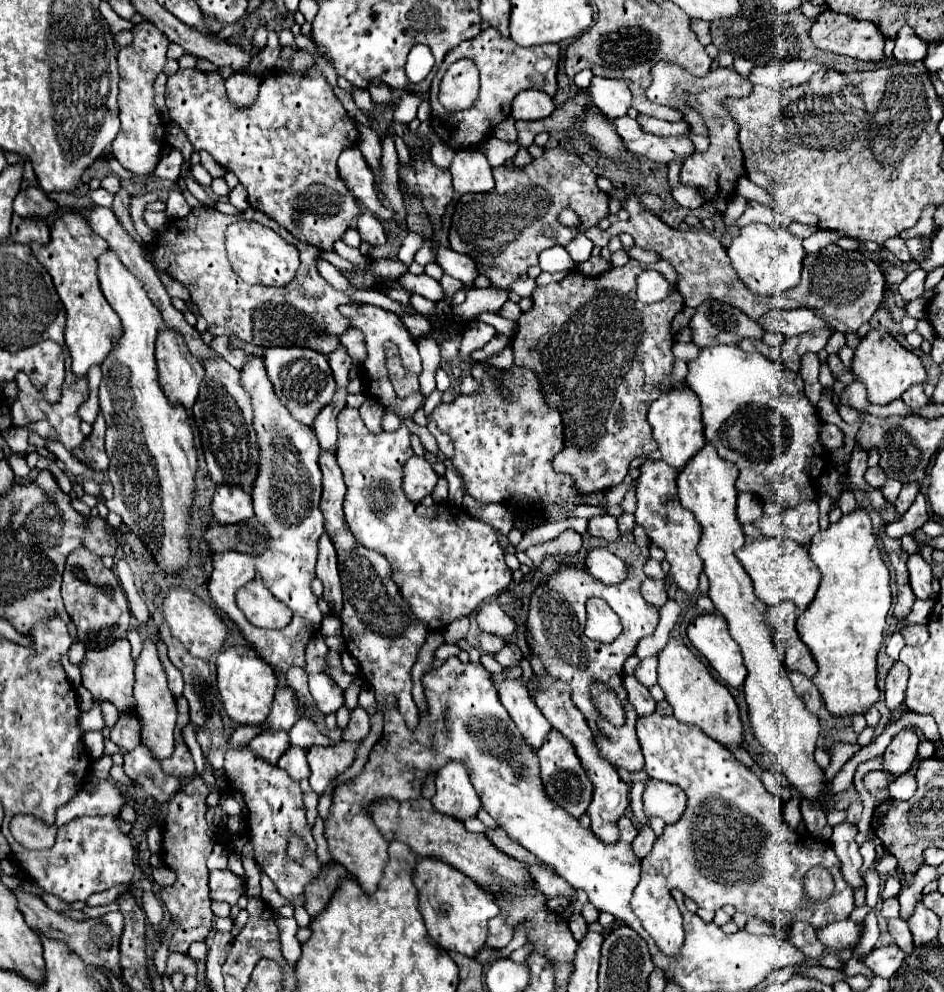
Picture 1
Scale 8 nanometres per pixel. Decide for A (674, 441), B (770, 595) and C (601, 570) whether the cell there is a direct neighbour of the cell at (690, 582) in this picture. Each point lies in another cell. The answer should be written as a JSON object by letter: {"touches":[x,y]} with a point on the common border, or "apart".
{"A":{"touches":[670,465]},"B":"apart","C":"apart"}

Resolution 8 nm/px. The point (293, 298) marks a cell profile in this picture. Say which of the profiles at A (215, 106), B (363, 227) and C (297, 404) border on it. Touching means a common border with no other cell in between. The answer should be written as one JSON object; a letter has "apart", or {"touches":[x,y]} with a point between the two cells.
{"A":{"touches":[267,215]},"B":"apart","C":{"touches":[299,346]}}

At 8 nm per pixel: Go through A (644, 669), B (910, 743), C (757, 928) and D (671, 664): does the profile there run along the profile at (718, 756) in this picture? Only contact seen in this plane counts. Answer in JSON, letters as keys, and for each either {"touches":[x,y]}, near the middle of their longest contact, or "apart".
{"A":"apart","B":"apart","C":{"touches":[765,922]},"D":{"touches":[701,731]}}

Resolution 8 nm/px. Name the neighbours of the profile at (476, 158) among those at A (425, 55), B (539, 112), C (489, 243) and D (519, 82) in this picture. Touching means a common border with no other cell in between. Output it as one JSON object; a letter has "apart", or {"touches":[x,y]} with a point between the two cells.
{"A":"apart","B":"apart","C":{"touches":[484,192]},"D":{"touches":[465,148]}}

